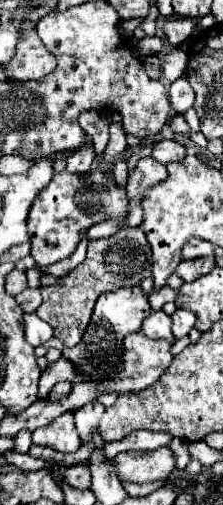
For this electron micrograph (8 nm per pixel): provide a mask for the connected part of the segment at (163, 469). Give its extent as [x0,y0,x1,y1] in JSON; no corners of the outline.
[111,447,175,483]

